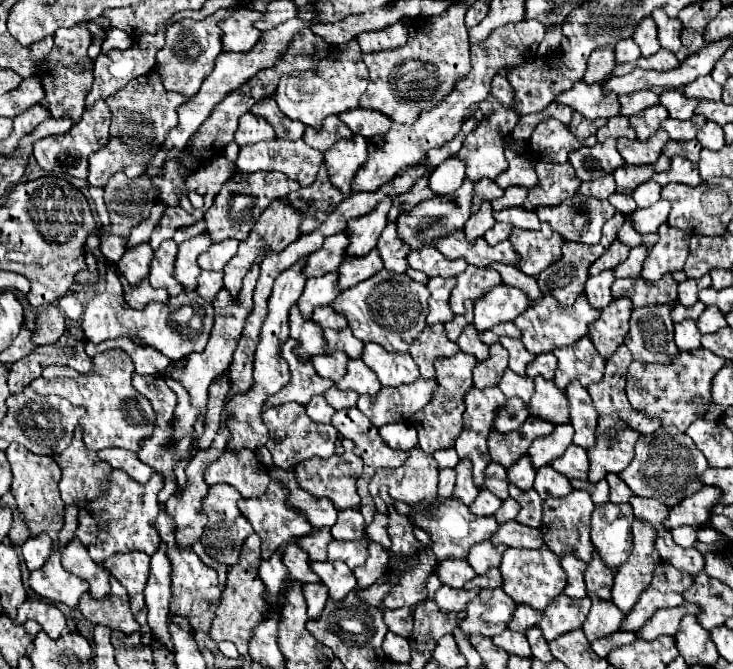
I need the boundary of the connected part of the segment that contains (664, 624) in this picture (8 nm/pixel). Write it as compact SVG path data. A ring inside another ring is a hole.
M685 602L683 606L677 606L675 610L657 610L651 616L651 622L647 622L647 626L643 626L643 630L637 632L637 636L645 638L645 640L655 640L661 634L675 636L677 630L679 630L679 622L681 622L681 618L685 614L697 616L699 614L699 606L695 606L691 602Z

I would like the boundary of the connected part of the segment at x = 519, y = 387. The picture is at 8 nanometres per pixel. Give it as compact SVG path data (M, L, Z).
M507 368L501 382L499 382L499 388L507 398L521 398L527 404L533 394L533 380L517 376Z

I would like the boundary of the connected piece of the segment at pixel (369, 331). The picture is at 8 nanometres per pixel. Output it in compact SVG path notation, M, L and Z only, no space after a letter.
M381 270L379 274L367 278L367 282L359 282L351 290L339 294L331 306L347 318L355 338L381 344L391 352L409 352L411 342L415 342L427 326L427 298L429 290L425 284L413 282L407 274L391 274Z

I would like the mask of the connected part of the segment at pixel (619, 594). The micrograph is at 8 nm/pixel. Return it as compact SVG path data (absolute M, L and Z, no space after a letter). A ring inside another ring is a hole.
M635 520L631 532L633 532L633 552L629 560L615 572L615 584L611 596L611 600L623 614L629 614L629 610L633 610L635 602L649 586L653 568L659 562L659 556L655 554L653 548L655 530L647 522Z

